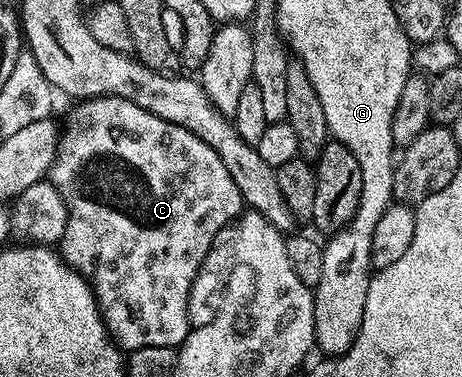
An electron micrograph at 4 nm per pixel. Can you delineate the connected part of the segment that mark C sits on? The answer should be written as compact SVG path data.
M117 96L89 98L76 106L71 127L62 131L49 171L49 181L67 205L67 223L57 243L58 253L90 281L99 315L120 350L178 348L193 329L187 311L193 280L217 232L244 213L241 192L221 164L221 156L193 132Z

